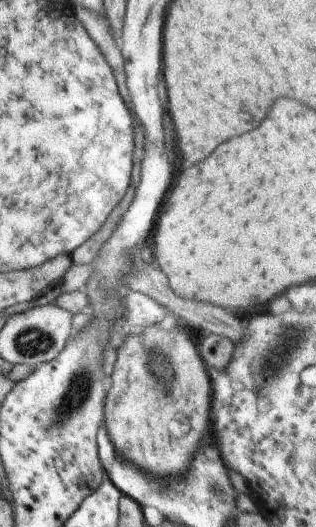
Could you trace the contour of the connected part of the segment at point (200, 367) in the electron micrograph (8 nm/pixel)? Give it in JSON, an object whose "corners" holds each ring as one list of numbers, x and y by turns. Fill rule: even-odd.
{"corners":[[159,324,145,327,141,334,129,333,117,347,116,361,111,373,112,385,104,406,104,425,111,443,131,465,139,465,143,473,155,473,155,477,175,477,175,473,187,473,191,457,207,438,207,419,212,407,212,387,209,369,195,348,191,337,180,327,166,330]]}

